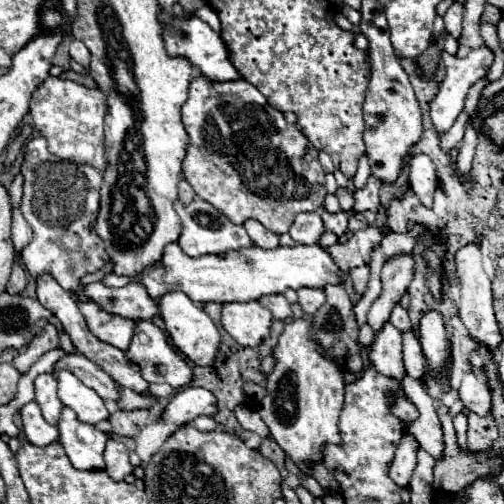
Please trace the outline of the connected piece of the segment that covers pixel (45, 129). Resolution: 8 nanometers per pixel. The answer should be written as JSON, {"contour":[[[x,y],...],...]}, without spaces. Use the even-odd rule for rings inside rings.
{"contour":[[[48,77],[38,87],[30,101],[34,129],[48,139],[48,149],[58,159],[92,165],[98,171],[106,169],[104,157],[104,115],[106,95],[100,89],[88,89],[74,81]]]}

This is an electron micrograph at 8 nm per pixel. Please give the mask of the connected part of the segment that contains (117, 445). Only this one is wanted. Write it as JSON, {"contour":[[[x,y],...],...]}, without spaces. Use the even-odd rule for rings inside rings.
{"contour":[[[108,439],[106,451],[104,451],[104,463],[106,463],[104,471],[114,481],[122,481],[134,469],[132,463],[130,463],[130,459],[128,459],[128,449],[118,439]]]}

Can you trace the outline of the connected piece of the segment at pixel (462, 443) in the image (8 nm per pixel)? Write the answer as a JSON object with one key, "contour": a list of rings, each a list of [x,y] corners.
{"contour":[[[458,413],[458,415],[454,417],[454,429],[456,429],[458,447],[460,447],[462,451],[468,452],[466,445],[466,427],[468,427],[468,423],[466,423],[466,415]]]}

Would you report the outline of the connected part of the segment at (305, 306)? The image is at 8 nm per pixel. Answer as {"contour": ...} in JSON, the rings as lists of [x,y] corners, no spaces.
{"contour":[[[300,287],[298,289],[298,303],[302,305],[302,311],[306,315],[314,315],[324,301],[326,301],[324,291],[318,291],[314,287]]]}

